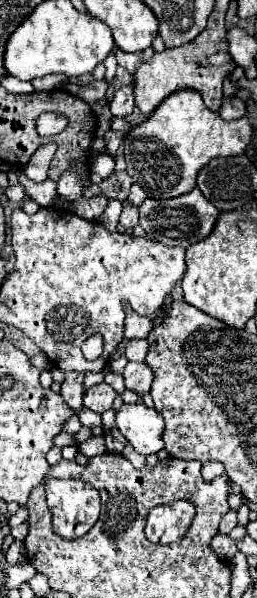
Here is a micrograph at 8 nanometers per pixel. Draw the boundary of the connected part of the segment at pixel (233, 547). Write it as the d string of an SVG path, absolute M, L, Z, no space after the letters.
M217 534L217 536L213 538L213 542L211 542L211 548L213 548L221 558L225 558L227 562L231 562L231 560L235 558L235 554L239 552L235 540L229 538L227 534Z

